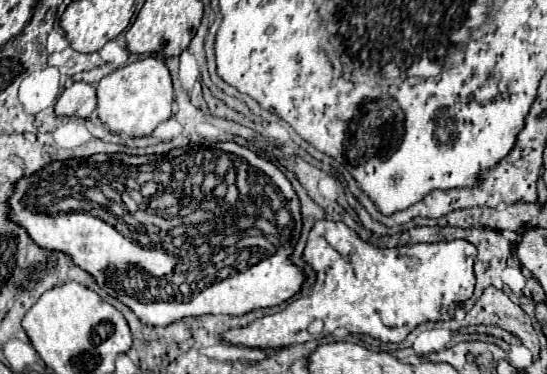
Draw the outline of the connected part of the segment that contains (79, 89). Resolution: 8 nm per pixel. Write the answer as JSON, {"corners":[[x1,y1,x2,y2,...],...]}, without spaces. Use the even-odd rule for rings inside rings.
{"corners":[[71,83,63,89,55,103,57,117,91,117,95,109,95,87,89,83]]}

